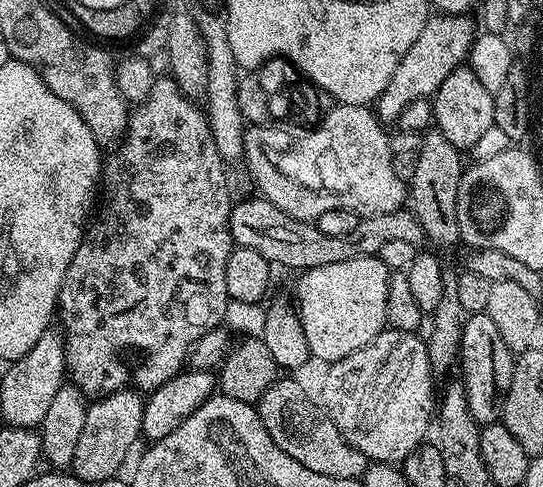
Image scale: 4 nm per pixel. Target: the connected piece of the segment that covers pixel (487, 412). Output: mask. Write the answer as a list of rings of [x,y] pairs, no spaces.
[[[472,313],[464,320],[459,344],[458,364],[463,364],[461,380],[469,399],[469,415],[479,426],[496,424],[503,415],[503,401],[507,398],[509,383],[513,379],[515,357],[505,347],[505,339],[497,332],[493,319],[486,313]]]

